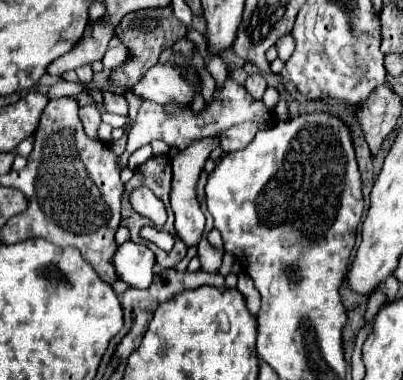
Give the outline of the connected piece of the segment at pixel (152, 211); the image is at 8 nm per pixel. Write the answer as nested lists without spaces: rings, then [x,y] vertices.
[[[134,189],[130,193],[130,201],[132,201],[132,207],[154,221],[154,225],[164,225],[166,223],[166,207],[164,203],[154,197],[154,193],[150,193],[150,189]]]

